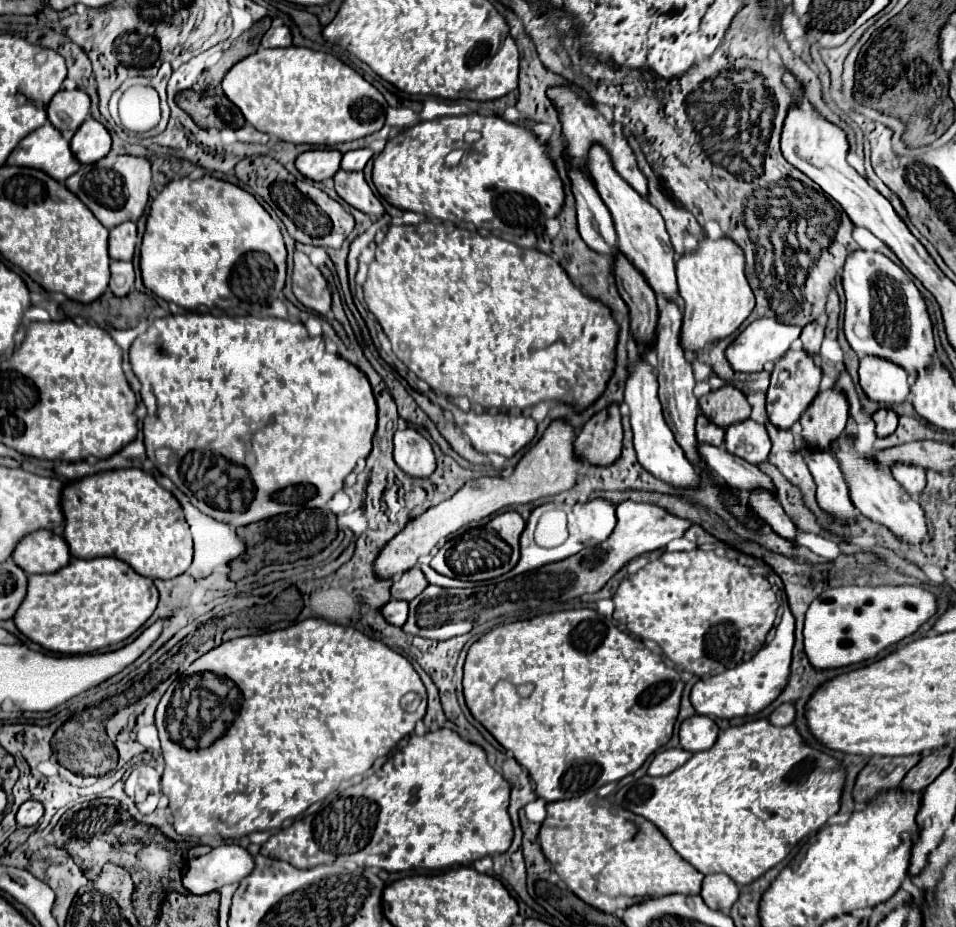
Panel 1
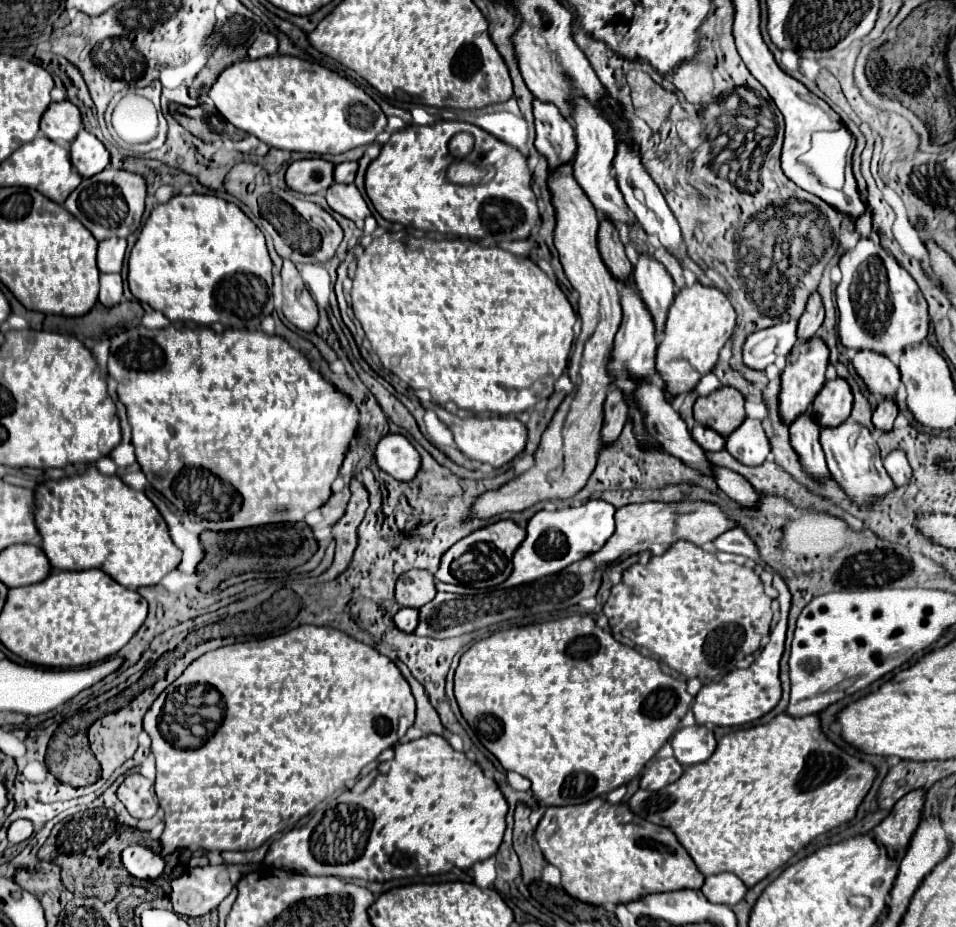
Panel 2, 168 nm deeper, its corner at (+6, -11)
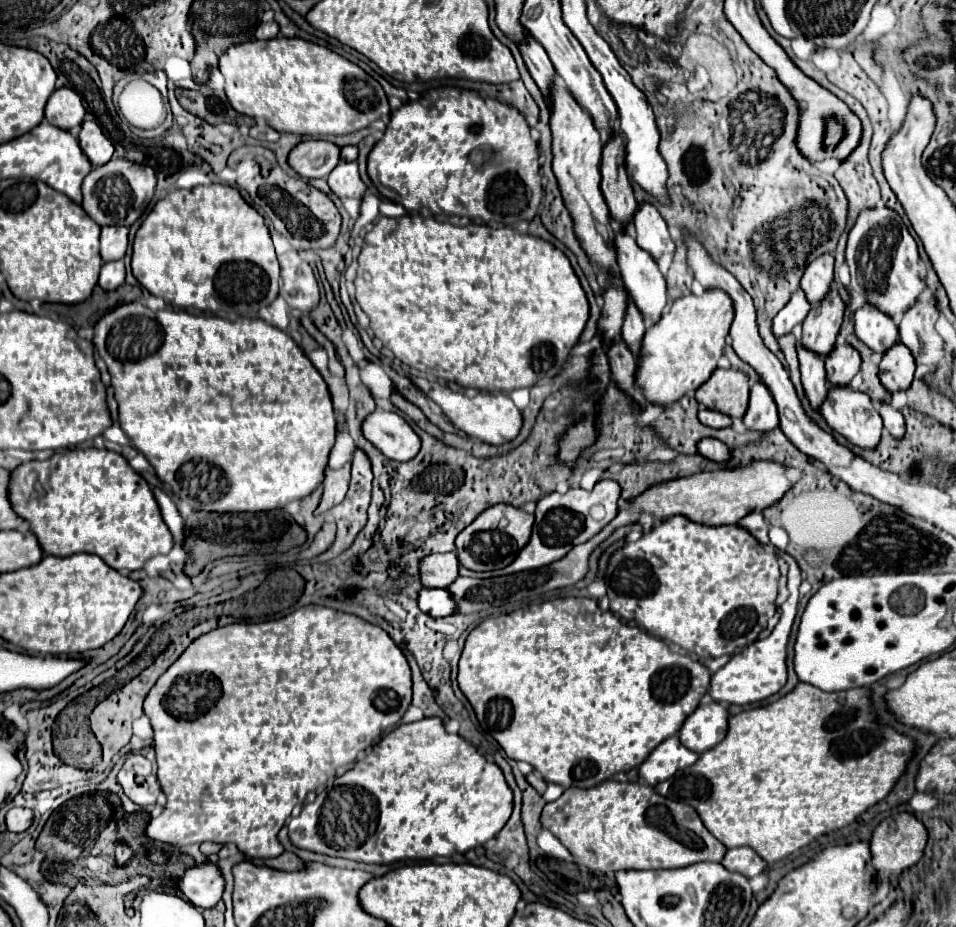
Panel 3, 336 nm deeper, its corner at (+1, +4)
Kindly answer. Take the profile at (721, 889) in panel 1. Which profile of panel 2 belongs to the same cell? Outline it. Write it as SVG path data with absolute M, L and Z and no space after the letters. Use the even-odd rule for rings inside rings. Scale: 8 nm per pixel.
M732 873L706 877L706 883L702 885L702 893L708 897L708 901L726 905L736 905L746 895L746 891L748 887Z

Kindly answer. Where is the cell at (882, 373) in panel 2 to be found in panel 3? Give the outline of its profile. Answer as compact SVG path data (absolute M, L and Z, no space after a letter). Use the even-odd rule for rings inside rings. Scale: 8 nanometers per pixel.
M865 304L855 312L855 336L873 352L885 354L897 344L897 326L889 316Z

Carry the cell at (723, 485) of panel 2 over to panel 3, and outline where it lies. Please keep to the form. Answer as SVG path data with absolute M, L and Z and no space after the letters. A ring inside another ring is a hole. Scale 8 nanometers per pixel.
M705 438L701 440L699 444L699 454L703 454L705 458L717 462L717 464L727 464L729 458L731 458L731 450L719 442L719 440L713 440L713 438Z

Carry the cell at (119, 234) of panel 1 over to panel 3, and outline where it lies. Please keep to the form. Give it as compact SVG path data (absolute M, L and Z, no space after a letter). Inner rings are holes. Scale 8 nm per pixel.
M109 226L101 228L101 256L103 262L121 260L127 252L127 234L125 226Z

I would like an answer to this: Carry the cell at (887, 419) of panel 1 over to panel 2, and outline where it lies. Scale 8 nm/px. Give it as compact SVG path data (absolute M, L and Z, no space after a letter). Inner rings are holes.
M882 399L882 401L878 403L878 407L874 409L872 423L874 423L878 429L890 431L896 415L898 415L898 405L896 405L892 399Z

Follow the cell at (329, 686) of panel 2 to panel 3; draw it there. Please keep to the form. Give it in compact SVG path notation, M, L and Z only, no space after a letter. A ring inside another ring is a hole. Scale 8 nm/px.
M303 606L279 620L267 620L259 624L229 624L223 628L215 628L209 634L199 636L179 656L179 660L169 666L169 670L149 690L143 704L143 710L149 716L151 726L155 730L155 752L159 766L157 776L163 786L163 792L167 794L167 806L161 812L161 816L149 822L147 836L151 840L173 844L177 848L187 844L201 844L205 840L221 844L233 842L247 858L275 858L283 853L283 846L277 844L277 832L289 818L291 810L297 804L303 804L303 800L311 790L325 784L325 780L333 776L339 766L355 762L357 754L367 750L379 734L397 726L409 706L411 706L411 670L405 654L389 638L385 630L365 622L359 616L329 610L325 606Z

